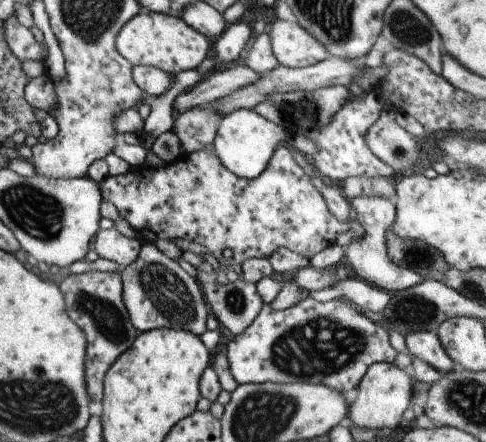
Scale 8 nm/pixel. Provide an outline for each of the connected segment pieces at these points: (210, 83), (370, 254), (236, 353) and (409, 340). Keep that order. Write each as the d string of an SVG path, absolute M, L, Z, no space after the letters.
M240 64L232 66L228 70L215 73L206 79L202 79L193 87L179 94L173 104L174 114L186 112L194 106L211 103L218 98L224 98L232 92L254 84L262 74L254 72L254 69Z
M364 195L351 199L349 203L351 208L356 210L357 220L364 229L364 235L352 239L346 246L343 246L346 272L391 294L420 284L423 278L419 272L414 272L412 268L393 263L387 254L385 234L388 228L392 228L395 221L396 209L394 201L379 196Z
M310 296L284 310L276 310L271 304L264 303L260 314L252 324L242 334L230 339L226 346L230 372L237 384L312 382L312 384L326 384L328 388L344 395L350 395L351 391L357 388L372 364L376 362L393 364L396 353L385 328L366 317L361 312L360 306L356 306L354 302L344 302L339 298L318 301Z
M412 332L405 337L407 350L439 372L450 372L455 362L449 358L436 332Z

